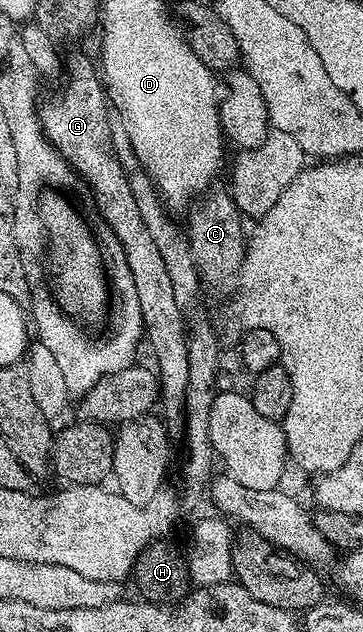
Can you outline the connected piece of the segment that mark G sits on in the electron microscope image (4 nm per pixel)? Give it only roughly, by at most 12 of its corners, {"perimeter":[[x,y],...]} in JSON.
{"perimeter":[[65,59],[64,91],[42,100],[47,139],[91,186],[123,246],[159,381],[182,440],[187,322],[111,144],[104,80]]}

